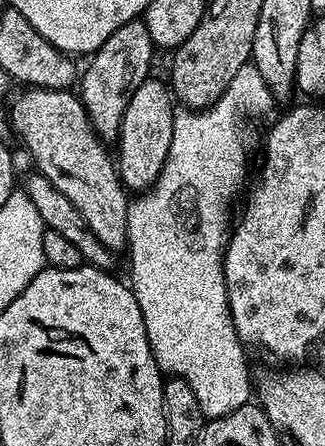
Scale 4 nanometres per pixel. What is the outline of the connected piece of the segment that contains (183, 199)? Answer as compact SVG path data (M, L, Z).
M252 63L239 67L239 71L235 75L235 79L231 79L231 83L227 87L227 91L223 91L221 98L216 101L214 105L209 106L208 109L187 109L184 107L178 108L173 115L173 134L171 135L171 151L167 151L167 159L163 163L163 171L159 171L159 175L155 179L155 183L144 191L138 192L136 196L130 200L129 210L127 211L127 235L129 236L129 244L127 246L127 254L129 253L129 277L131 282L131 288L135 299L139 303L139 311L143 311L143 323L145 324L145 330L147 331L147 343L151 347L151 355L155 359L155 363L161 368L162 374L169 377L181 377L184 381L191 386L191 391L195 391L195 399L199 399L199 407L206 418L212 419L216 417L226 416L228 413L235 411L239 407L243 407L245 404L251 401L251 377L249 381L249 361L245 358L247 353L246 346L241 344L239 335L235 331L235 323L233 322L233 316L229 310L229 300L227 299L227 283L225 282L225 246L227 244L227 234L231 229L231 221L229 225L229 208L233 205L233 196L241 189L241 184L245 181L245 141L241 138L241 124L245 121L245 113L265 113L269 108L275 105L275 100L272 92L268 89L267 83L263 81L263 75L259 75L259 71L252 65Z

